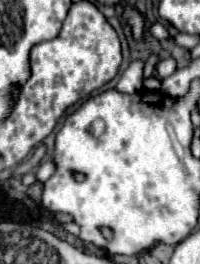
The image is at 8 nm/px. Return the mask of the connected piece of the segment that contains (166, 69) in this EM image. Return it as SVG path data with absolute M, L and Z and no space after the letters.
M164 58L164 60L160 60L158 66L156 66L156 72L158 72L158 78L160 78L160 80L164 80L164 78L170 76L170 74L174 74L174 70L176 70L174 58Z

